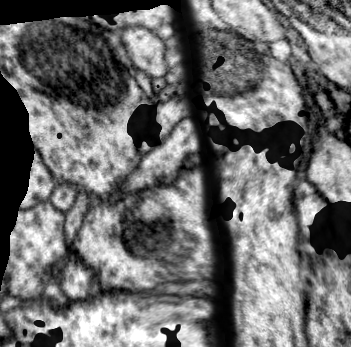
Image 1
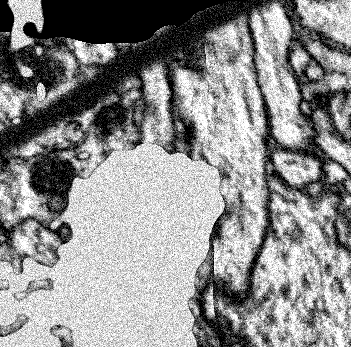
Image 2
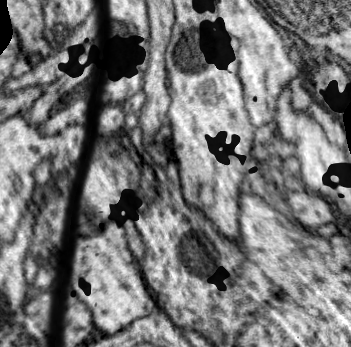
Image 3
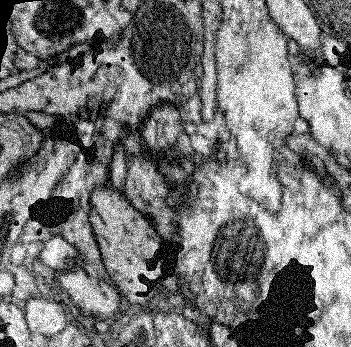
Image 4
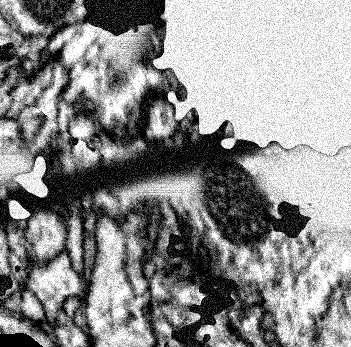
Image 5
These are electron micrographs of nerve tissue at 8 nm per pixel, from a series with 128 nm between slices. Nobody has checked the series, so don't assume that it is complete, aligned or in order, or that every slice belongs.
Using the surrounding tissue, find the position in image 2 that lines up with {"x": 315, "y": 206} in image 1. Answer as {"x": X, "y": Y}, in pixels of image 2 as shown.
{"x": 287, "y": 175}

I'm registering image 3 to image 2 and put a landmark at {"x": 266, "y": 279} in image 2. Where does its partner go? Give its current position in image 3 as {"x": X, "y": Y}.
{"x": 271, "y": 317}

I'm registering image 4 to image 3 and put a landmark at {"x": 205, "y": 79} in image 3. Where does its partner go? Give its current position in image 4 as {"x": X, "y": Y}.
{"x": 256, "y": 93}

